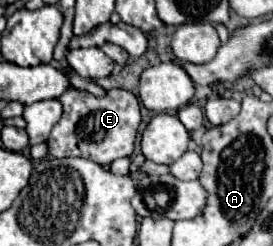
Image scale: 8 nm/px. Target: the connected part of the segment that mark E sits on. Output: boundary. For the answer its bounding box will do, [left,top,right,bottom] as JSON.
[49,88,141,166]

